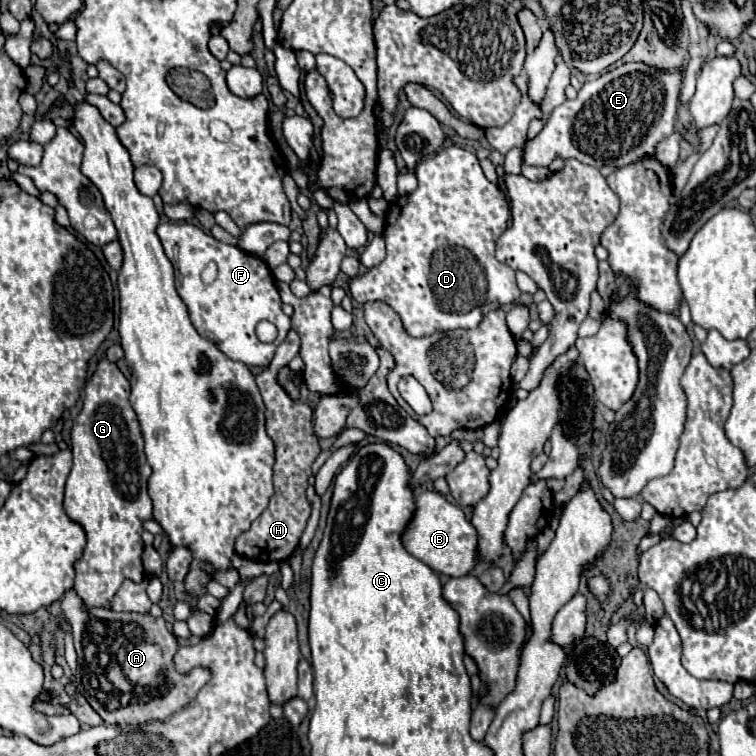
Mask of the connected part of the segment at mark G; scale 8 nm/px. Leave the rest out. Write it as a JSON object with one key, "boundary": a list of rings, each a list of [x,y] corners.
{"boundary":[[[107,359],[98,364],[95,374],[85,384],[83,408],[77,420],[73,422],[71,430],[71,450],[73,450],[73,470],[65,486],[65,512],[69,514],[69,518],[79,522],[87,534],[87,546],[83,550],[83,558],[75,564],[77,576],[74,589],[88,609],[111,608],[111,600],[125,580],[141,582],[145,578],[141,566],[141,554],[143,554],[141,532],[143,532],[143,520],[153,518],[153,504],[147,494],[147,478],[151,474],[151,466],[147,464],[143,452],[143,434],[137,414],[129,404],[129,380],[123,378],[117,365]]]}

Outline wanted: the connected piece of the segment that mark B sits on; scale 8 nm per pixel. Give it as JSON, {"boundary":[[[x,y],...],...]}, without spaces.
{"boundary":[[[423,492],[415,500],[415,504],[417,504],[415,516],[403,536],[405,548],[435,572],[441,572],[445,576],[469,574],[479,560],[479,552],[477,552],[479,534],[473,528],[473,524],[467,520],[465,512],[459,506],[445,500],[439,492]]]}

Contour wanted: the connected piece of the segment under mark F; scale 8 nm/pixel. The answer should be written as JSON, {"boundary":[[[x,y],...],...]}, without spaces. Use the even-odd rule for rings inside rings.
{"boundary":[[[163,222],[157,226],[157,236],[161,238],[165,254],[179,272],[179,296],[187,304],[195,330],[203,338],[211,340],[231,360],[239,360],[247,366],[269,366],[275,356],[275,348],[285,340],[291,328],[291,318],[281,310],[283,302],[271,268],[259,256],[245,254],[235,246],[215,240],[193,222]],[[207,266],[213,270],[213,278],[203,282],[203,270]],[[261,320],[267,320],[277,328],[277,338],[269,344],[257,338],[255,328]]]}

